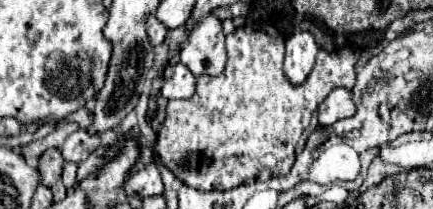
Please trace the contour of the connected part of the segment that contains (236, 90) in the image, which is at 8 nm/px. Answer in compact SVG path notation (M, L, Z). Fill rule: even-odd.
M249 23L235 29L233 35L227 37L227 65L225 71L217 77L201 79L197 77L195 95L189 99L169 101L167 115L157 133L155 145L141 143L139 157L129 171L129 175L145 169L151 161L157 159L163 167L167 167L177 179L185 185L201 189L201 191L227 191L243 185L247 179L257 179L265 171L271 177L283 177L291 171L295 163L295 147L301 133L309 127L309 121L321 101L329 95L335 87L353 87L357 75L357 61L361 57L359 49L343 47L339 51L325 51L317 55L317 63L305 83L291 85L291 81L283 73L283 55L285 55L285 41L283 35L269 23Z

